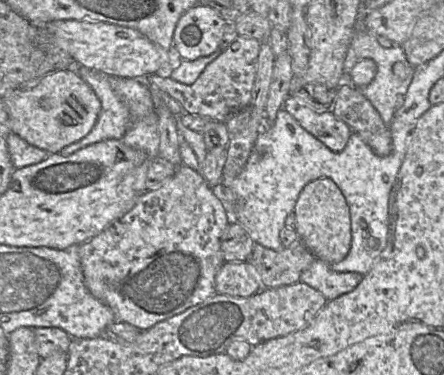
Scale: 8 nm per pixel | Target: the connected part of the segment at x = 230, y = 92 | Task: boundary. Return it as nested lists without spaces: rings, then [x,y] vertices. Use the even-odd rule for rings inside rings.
[[[238,35],[226,50],[205,67],[193,84],[187,85],[167,76],[153,74],[148,75],[147,85],[170,95],[186,113],[225,123],[231,115],[250,105],[260,46],[258,40]]]

